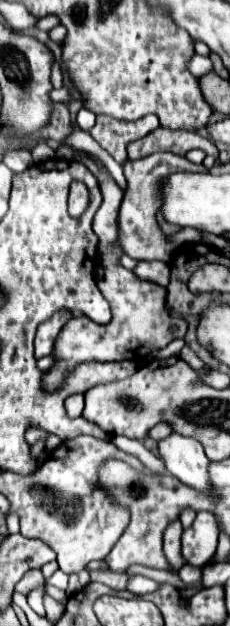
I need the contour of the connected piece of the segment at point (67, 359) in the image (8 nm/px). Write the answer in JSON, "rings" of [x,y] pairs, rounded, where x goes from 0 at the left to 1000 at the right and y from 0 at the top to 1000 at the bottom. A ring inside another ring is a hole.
{"rings":[[[322,241],[322,257],[365,260],[409,283],[426,286],[426,296],[443,302],[443,327],[409,343],[409,356],[400,366],[435,382],[426,391],[426,414],[435,423],[452,430],[452,442],[443,449],[426,449],[426,462],[452,468],[452,474],[478,484],[487,494],[487,513],[470,519],[426,519],[383,506],[322,506],[313,513],[296,513],[296,519],[278,519],[278,526],[252,535],[243,545],[243,558],[235,567],[252,570],[252,580],[200,596],[191,601],[191,621],[230,625],[278,605],[278,596],[296,589],[313,589],[322,583],[357,580],[357,577],[548,577],[548,573],[626,573],[652,561],[670,558],[704,558],[722,554],[739,545],[757,542],[800,542],[817,516],[791,506],[748,506],[722,494],[722,462],[635,449],[635,446],[600,446],[583,439],[583,433],[557,433],[522,423],[522,411],[530,395],[513,391],[513,337],[522,337],[522,324],[530,324],[530,302],[504,296],[504,289],[487,286],[487,280],[470,276],[461,264],[400,251],[383,241]]]}

